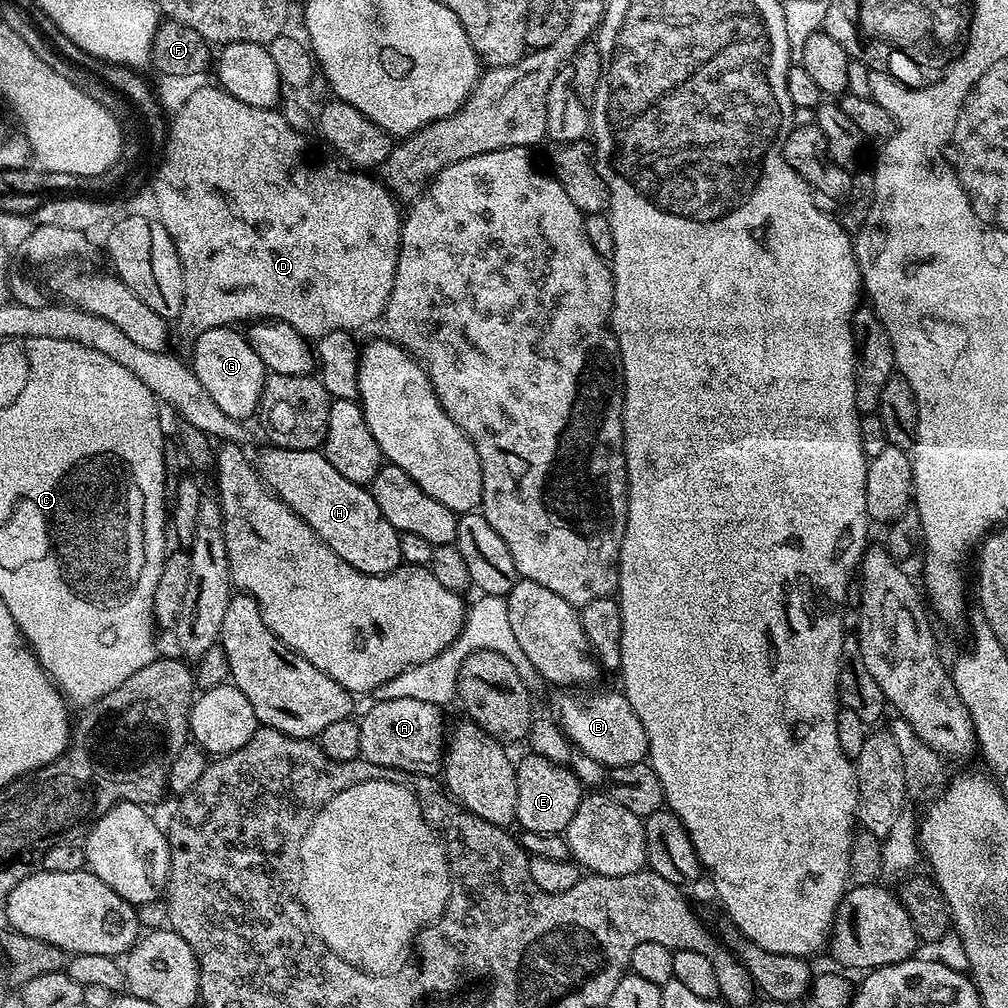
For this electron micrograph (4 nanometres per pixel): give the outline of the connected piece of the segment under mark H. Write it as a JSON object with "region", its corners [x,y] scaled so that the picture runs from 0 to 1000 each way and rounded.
{"region":[[[266,442],[256,456],[258,475],[278,497],[292,506],[313,527],[313,532],[335,554],[363,569],[381,571],[398,563],[397,529],[375,506],[368,487],[360,480],[339,474],[317,446],[288,446]]]}

